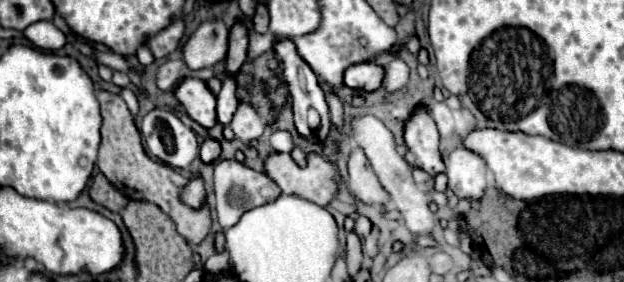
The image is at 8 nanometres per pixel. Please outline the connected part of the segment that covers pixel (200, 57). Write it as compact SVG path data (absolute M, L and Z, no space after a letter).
M221 20L203 22L183 48L185 64L191 70L211 68L215 62L225 58L227 36L229 36L229 28Z

